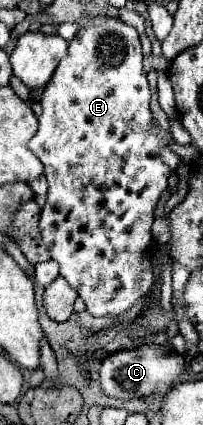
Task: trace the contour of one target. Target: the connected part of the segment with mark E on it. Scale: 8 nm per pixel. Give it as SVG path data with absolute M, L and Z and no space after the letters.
M106 19L100 25L94 27L86 27L86 29L78 29L76 37L70 41L68 45L68 55L60 61L58 69L54 71L52 79L48 81L44 93L42 93L42 115L40 115L40 127L36 131L36 135L30 139L30 151L40 159L40 163L44 165L44 177L48 179L48 199L46 205L40 213L40 233L42 233L42 241L48 247L52 259L60 265L60 275L70 283L70 287L84 299L86 303L86 311L94 317L106 317L106 315L122 315L126 313L132 303L136 299L140 299L142 295L146 295L152 285L154 285L154 273L150 267L150 259L148 259L148 251L152 247L152 221L154 221L154 209L156 203L162 195L162 191L166 191L168 187L168 175L156 175L156 169L160 167L162 173L162 159L160 159L160 149L166 147L170 141L164 135L164 131L160 129L160 125L156 123L152 111L150 111L150 87L148 87L148 79L146 73L142 69L142 49L140 49L140 39L138 39L138 31L126 23L122 23L120 19Z

